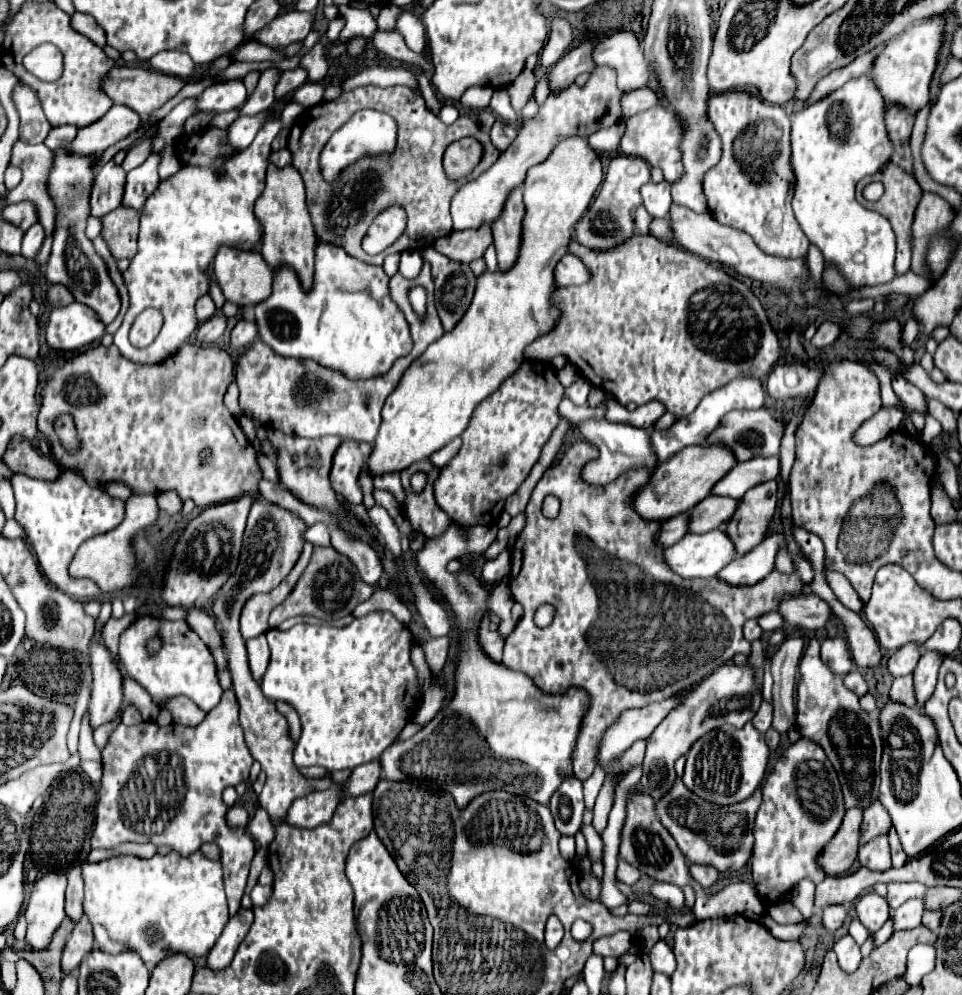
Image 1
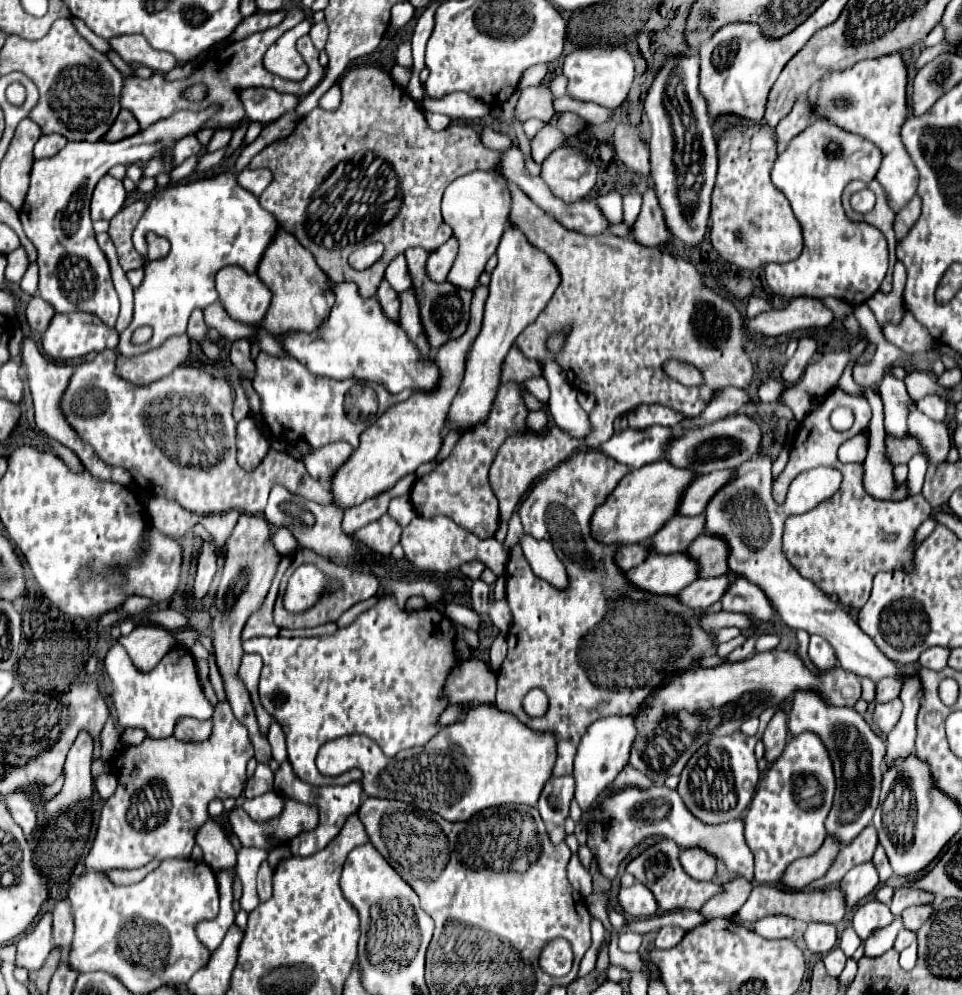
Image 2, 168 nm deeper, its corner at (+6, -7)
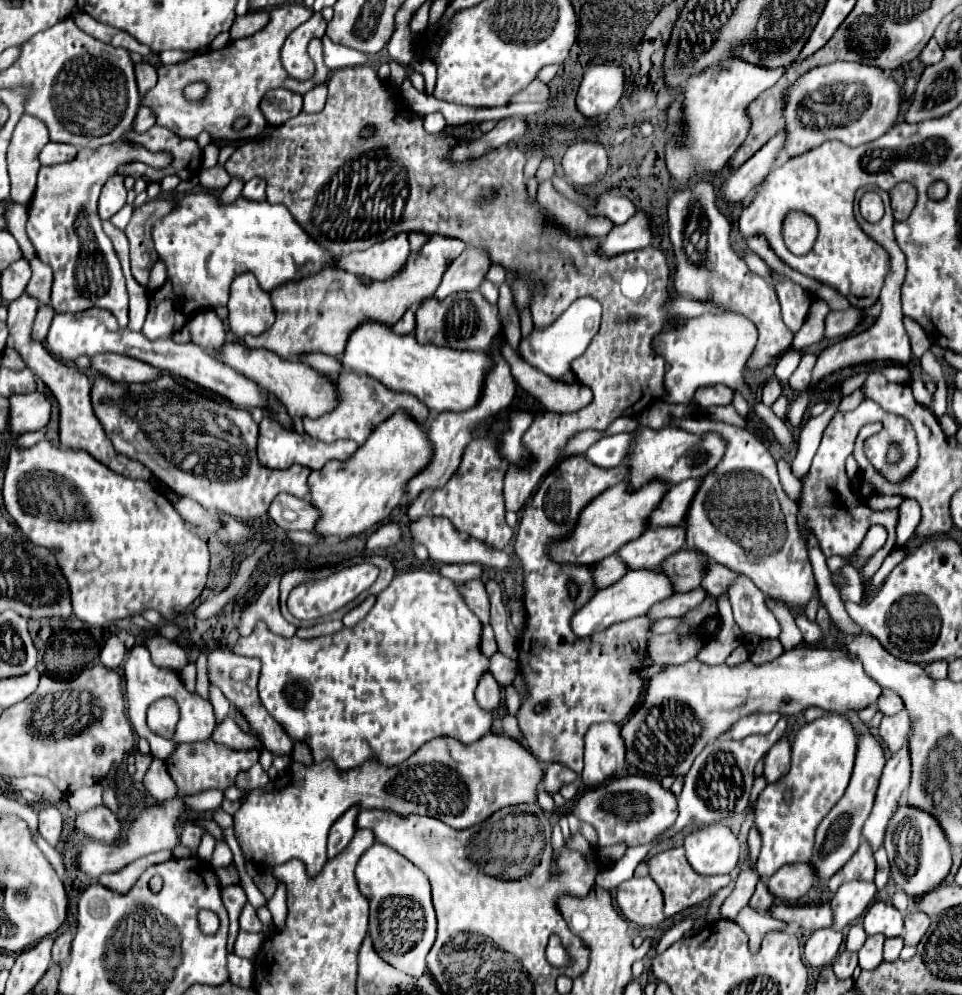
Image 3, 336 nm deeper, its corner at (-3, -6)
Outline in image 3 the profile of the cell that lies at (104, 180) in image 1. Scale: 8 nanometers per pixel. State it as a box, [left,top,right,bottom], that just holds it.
[98,175,126,219]

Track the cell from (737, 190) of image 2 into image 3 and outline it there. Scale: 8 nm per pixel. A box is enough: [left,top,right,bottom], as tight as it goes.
[782,211,818,255]

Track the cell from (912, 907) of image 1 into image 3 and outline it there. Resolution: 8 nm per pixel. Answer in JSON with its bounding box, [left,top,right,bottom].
[858,933,886,969]

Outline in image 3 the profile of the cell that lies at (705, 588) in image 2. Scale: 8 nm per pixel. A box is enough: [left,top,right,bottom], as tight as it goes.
[648,587,706,619]

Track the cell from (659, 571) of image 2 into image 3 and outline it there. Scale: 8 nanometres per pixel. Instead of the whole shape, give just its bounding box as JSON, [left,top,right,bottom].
[572,569,674,637]

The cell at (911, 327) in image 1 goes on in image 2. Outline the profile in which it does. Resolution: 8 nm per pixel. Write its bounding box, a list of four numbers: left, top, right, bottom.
[879,372,915,436]

